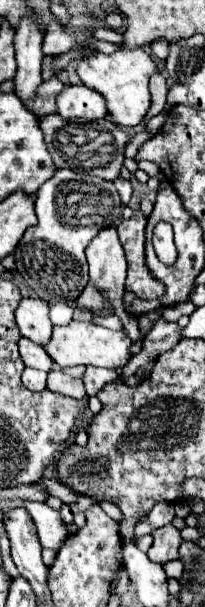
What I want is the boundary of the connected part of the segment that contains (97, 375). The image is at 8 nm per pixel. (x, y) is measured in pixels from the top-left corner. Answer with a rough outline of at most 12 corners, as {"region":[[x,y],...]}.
{"region":[[87,366],[87,396],[95,396],[117,380],[115,370]]}

